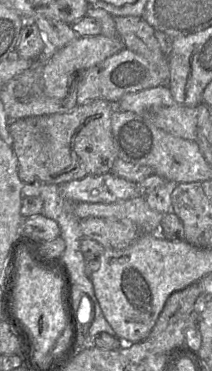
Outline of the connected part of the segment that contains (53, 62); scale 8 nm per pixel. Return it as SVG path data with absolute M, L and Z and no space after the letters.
M100 34L96 36L77 37L63 48L49 50L43 68L46 95L53 98L64 98L73 78L77 74L97 65L123 48L125 48L125 45L120 37L106 37Z

